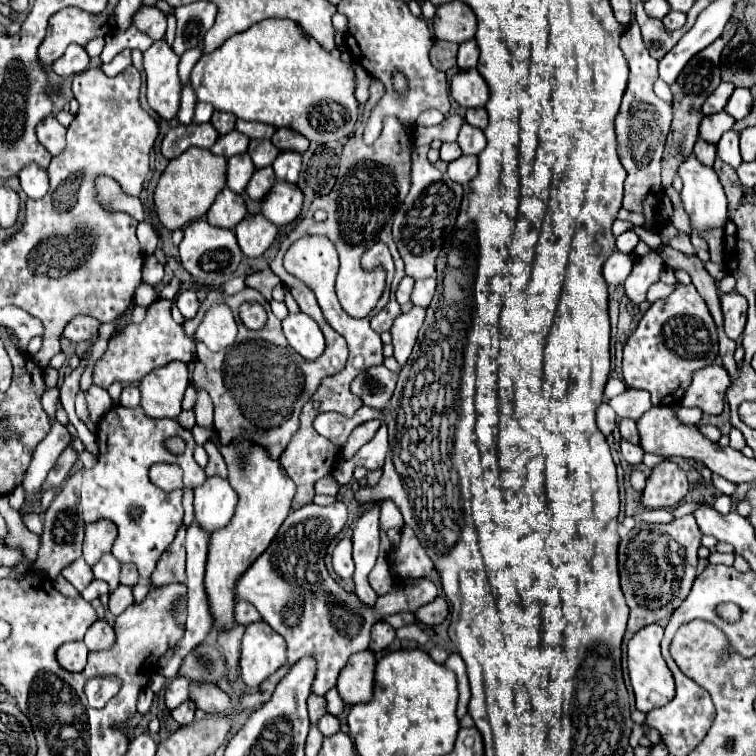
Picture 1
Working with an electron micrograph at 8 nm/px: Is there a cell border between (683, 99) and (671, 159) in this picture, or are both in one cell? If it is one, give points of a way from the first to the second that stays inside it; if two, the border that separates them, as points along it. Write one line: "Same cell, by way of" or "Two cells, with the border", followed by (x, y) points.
Same cell, by way of (680, 129)

